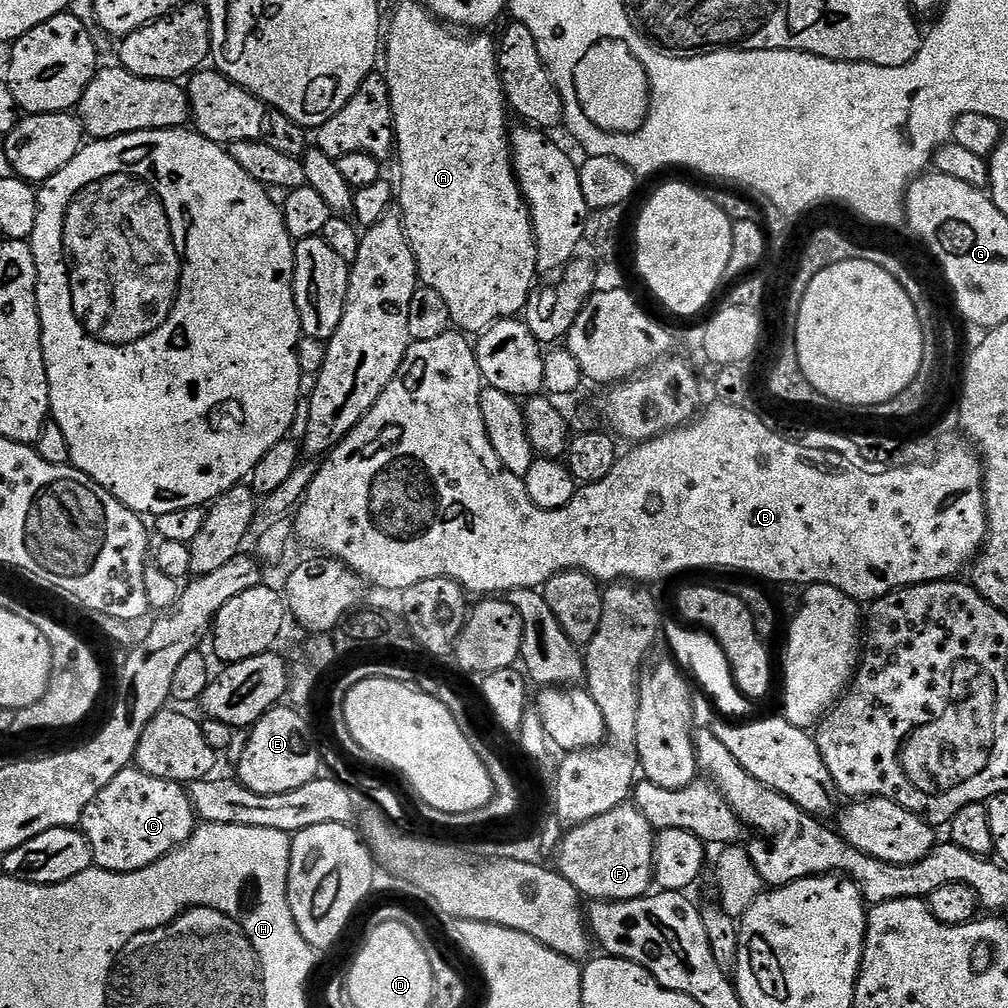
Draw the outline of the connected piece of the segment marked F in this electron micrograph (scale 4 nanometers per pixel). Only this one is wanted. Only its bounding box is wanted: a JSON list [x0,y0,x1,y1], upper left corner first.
[558,803,654,901]

